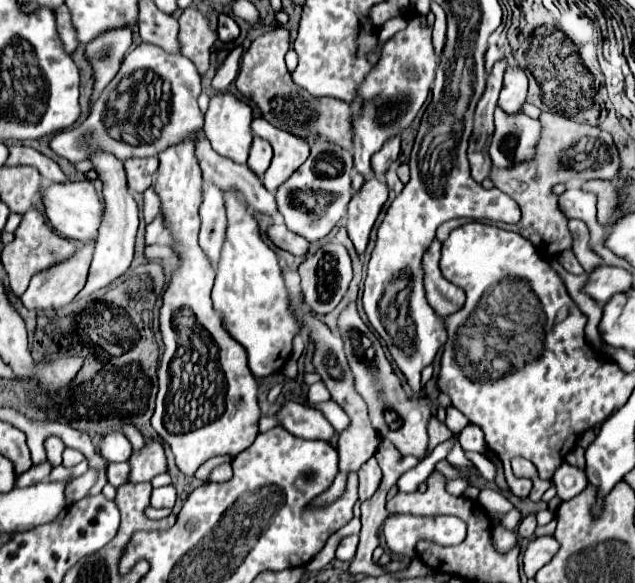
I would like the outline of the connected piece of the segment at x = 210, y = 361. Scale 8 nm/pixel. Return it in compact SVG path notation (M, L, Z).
M181 142L171 146L159 154L159 170L153 182L153 190L161 200L161 216L165 228L171 234L173 250L179 258L179 266L171 274L171 280L163 292L163 304L159 310L159 332L163 338L163 356L157 368L159 376L159 392L157 392L157 408L151 418L151 426L165 440L175 456L177 468L193 476L195 470L209 458L227 454L235 458L239 452L251 446L255 436L259 434L259 406L257 406L257 380L249 372L247 354L239 342L227 334L223 328L223 318L215 312L211 304L211 288L215 280L215 268L209 258L203 254L197 234L199 234L199 206L201 206L201 170L195 158L195 144Z

